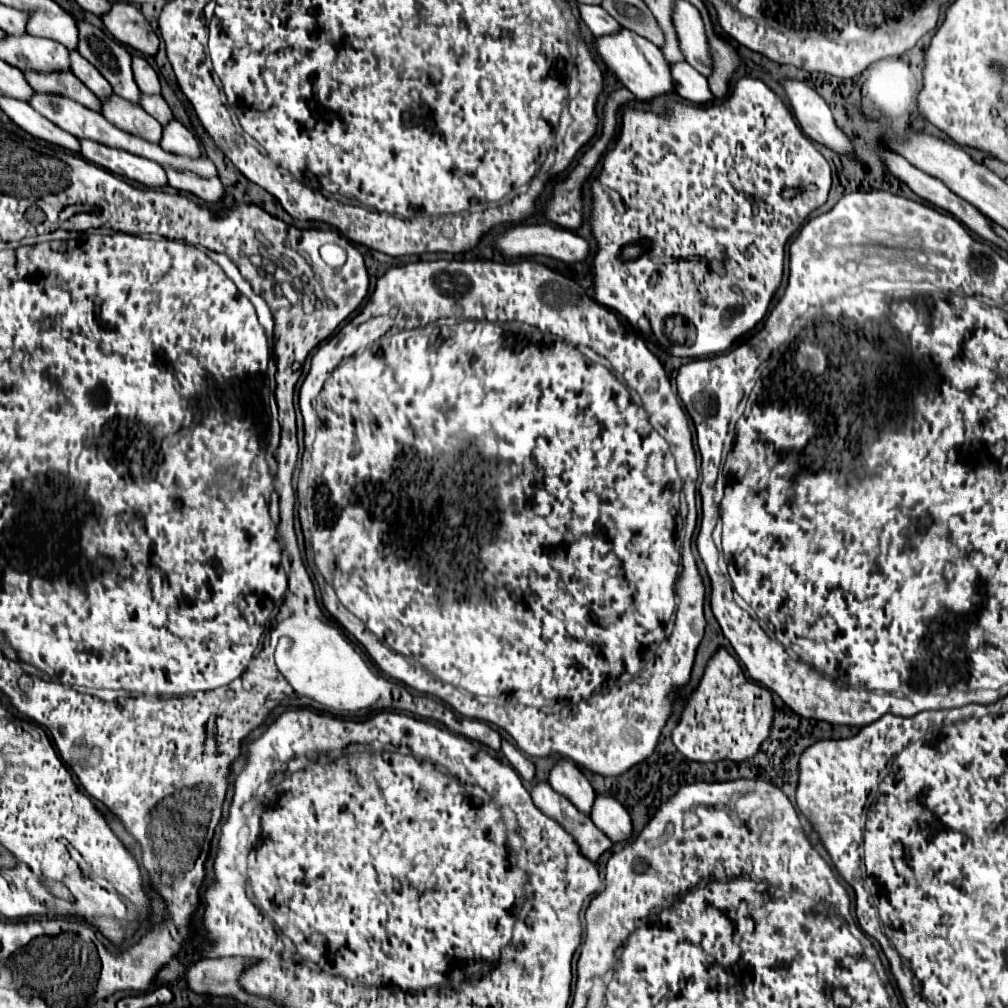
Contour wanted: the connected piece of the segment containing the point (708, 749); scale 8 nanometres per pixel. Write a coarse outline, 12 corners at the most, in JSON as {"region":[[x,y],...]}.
{"region":[[725,648],[683,702],[671,742],[743,762],[771,736],[771,692]]}

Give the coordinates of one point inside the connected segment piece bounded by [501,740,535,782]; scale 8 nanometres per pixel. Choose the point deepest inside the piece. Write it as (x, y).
(518, 760)

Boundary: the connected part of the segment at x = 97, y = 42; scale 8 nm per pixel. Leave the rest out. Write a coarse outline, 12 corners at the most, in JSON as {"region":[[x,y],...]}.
{"region":[[77,20],[77,50],[119,96],[137,104],[131,52]]}

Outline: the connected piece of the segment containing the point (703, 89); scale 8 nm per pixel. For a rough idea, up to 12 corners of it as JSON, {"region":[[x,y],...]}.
{"region":[[671,62],[675,92],[699,102],[713,100],[707,78],[687,62]]}

